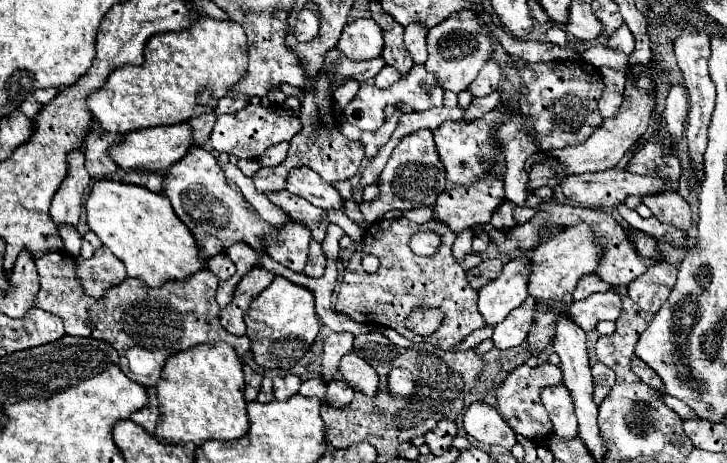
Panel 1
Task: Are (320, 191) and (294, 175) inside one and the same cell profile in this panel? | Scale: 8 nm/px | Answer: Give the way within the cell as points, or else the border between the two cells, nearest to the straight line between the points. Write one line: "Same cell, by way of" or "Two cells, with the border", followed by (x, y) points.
Same cell, by way of (312, 188)

